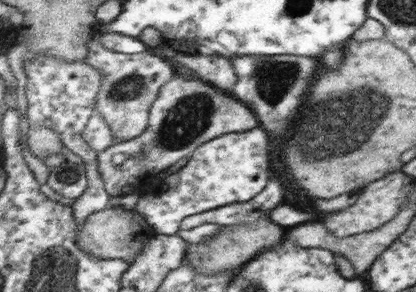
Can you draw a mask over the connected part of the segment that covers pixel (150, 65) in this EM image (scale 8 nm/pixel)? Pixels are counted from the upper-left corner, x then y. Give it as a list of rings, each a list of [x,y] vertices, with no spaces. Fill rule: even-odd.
[[[99,27],[89,44],[90,55],[86,62],[104,70],[105,84],[97,101],[96,112],[108,119],[116,135],[116,142],[129,141],[140,137],[148,130],[152,108],[160,97],[165,85],[175,77],[175,65],[168,58],[143,52],[125,54],[107,48],[100,39],[107,33]]]

